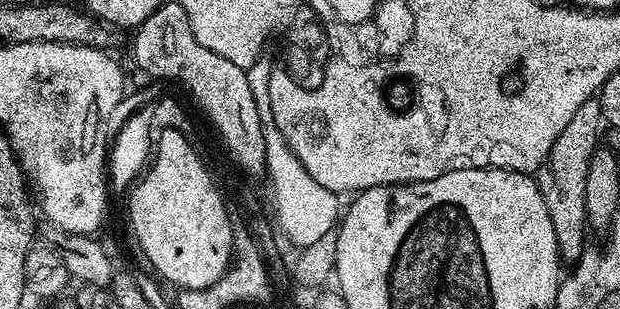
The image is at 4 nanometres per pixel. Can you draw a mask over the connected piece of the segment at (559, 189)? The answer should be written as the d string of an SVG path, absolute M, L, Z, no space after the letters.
M597 97L589 98L587 102L580 104L580 109L572 115L571 122L564 127L564 132L556 136L552 152L548 152L544 164L536 172L540 196L544 196L548 216L552 216L552 232L556 232L558 256L563 263L577 262L587 245L588 223L584 208L584 187L588 181L588 160L592 160L592 152L600 145L598 133L601 130L604 130L604 123L600 104Z

